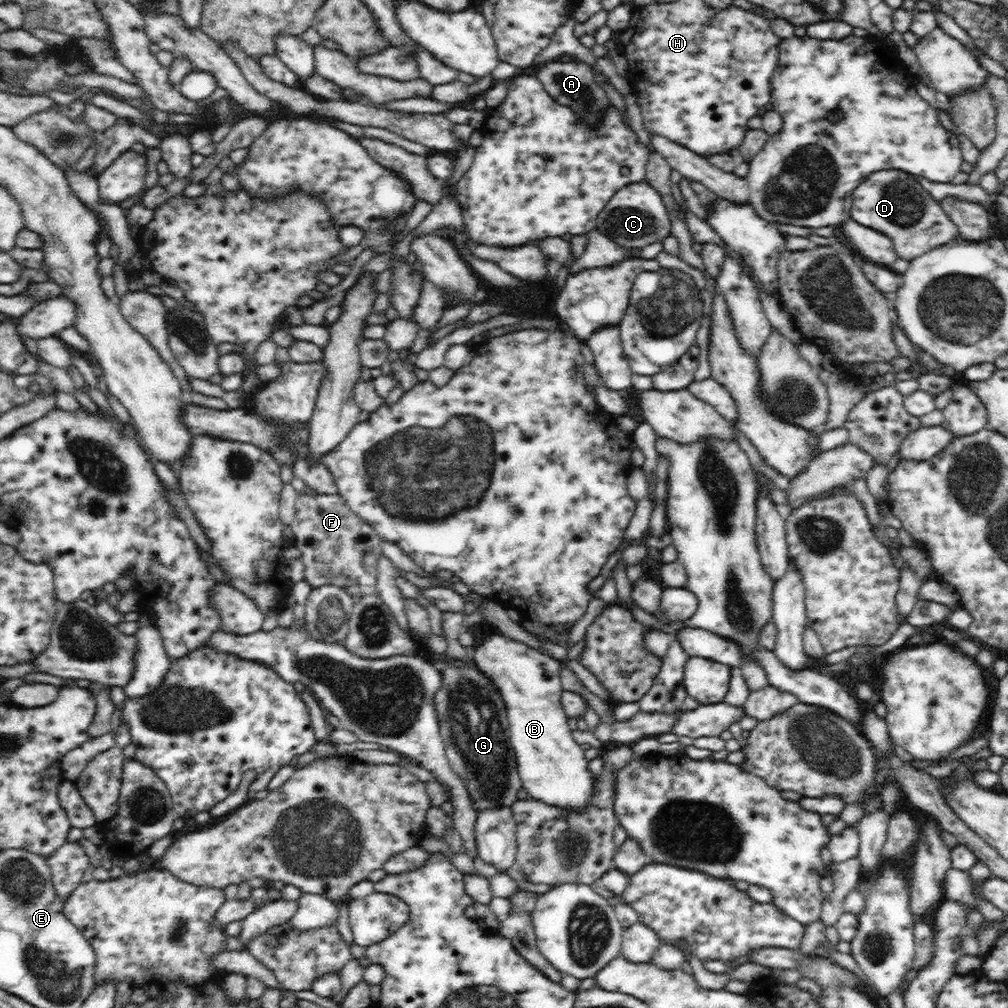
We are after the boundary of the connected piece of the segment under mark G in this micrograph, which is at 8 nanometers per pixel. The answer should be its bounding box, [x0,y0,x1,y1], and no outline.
[434,658,523,811]

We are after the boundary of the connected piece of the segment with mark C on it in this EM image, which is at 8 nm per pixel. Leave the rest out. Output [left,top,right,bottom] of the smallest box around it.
[596,181,671,249]

